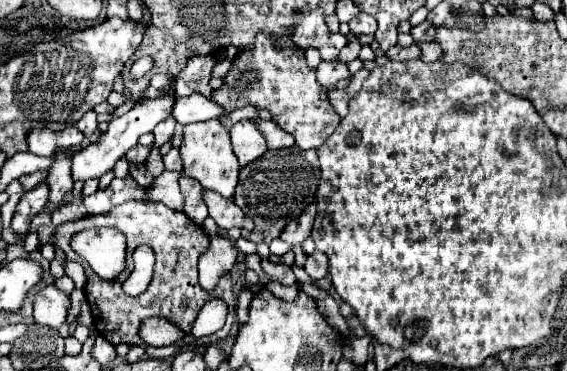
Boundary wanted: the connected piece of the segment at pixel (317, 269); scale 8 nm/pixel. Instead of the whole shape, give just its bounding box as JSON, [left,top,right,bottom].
[305,251,327,279]

